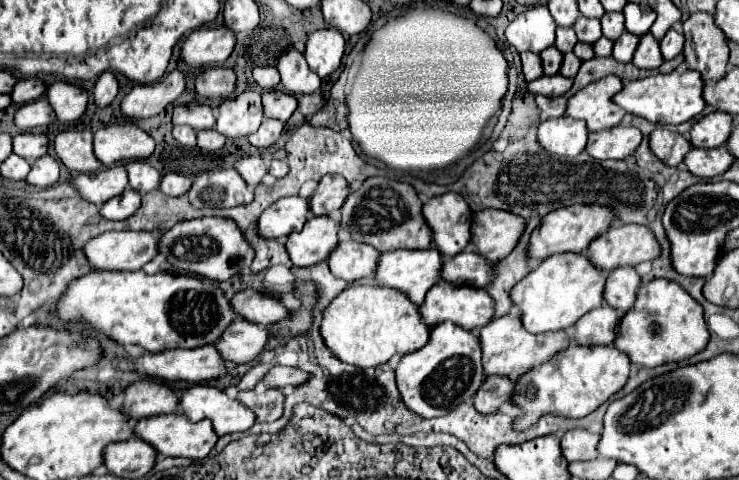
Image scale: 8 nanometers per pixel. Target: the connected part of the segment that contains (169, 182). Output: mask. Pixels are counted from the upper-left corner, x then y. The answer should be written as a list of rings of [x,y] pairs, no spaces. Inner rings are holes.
[[[169,172],[163,176],[161,180],[161,192],[167,194],[167,196],[183,196],[189,192],[191,188],[191,178],[183,176],[183,174],[175,174],[175,172]]]

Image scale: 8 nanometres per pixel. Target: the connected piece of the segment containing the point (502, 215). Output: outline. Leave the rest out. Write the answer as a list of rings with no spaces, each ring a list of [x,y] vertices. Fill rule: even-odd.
[[[487,208],[473,214],[471,230],[477,252],[489,262],[499,262],[517,246],[525,230],[525,220],[507,210]]]

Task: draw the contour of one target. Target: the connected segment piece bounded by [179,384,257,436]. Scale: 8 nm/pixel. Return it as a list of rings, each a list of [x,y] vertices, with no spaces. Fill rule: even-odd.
[[[207,384],[187,388],[181,396],[179,408],[191,422],[209,418],[219,436],[231,432],[245,432],[257,420],[255,414],[239,400],[229,398],[223,390]]]

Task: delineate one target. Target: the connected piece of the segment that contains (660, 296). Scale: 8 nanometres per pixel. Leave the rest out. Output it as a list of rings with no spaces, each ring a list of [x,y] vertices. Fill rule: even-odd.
[[[657,278],[639,288],[635,310],[629,310],[619,322],[615,348],[627,352],[631,362],[655,368],[665,362],[681,362],[691,358],[707,346],[709,336],[711,334],[707,330],[699,302],[689,296],[677,282]]]

